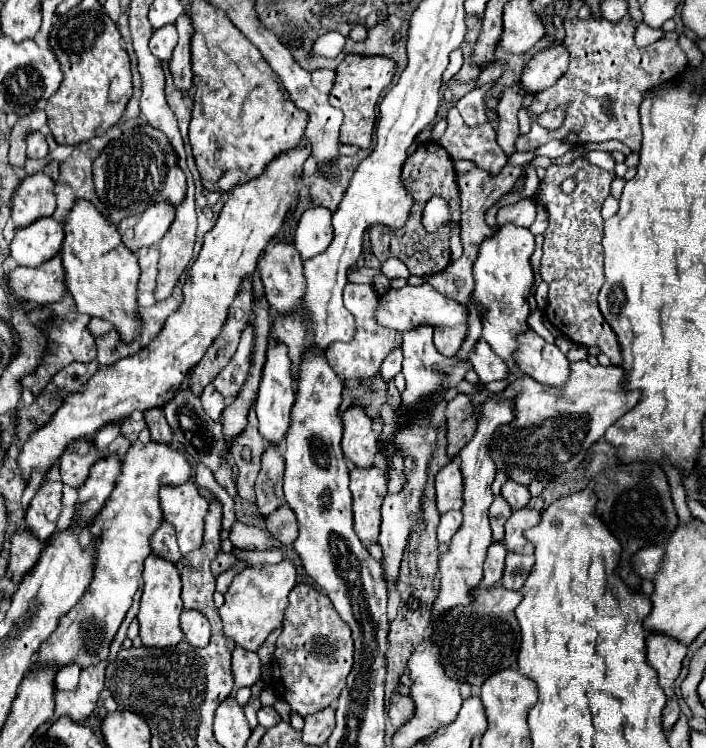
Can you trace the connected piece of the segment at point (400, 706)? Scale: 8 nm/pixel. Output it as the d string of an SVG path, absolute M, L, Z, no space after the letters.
M394 693L390 699L390 721L396 729L400 729L414 715L414 701L400 693Z

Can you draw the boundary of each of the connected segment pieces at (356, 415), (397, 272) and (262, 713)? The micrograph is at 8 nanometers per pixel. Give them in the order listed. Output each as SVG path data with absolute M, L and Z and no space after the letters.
M348 407L340 411L340 419L344 423L342 451L356 467L368 467L376 459L378 441L372 429L372 419L366 415L362 407Z
M388 259L382 263L382 273L388 277L388 279L394 279L394 277L402 277L406 279L410 273L408 269L404 267L404 263L400 263L398 259Z
M260 707L260 711L258 711L258 723L260 723L264 729L274 727L278 721L280 721L280 715L276 713L274 707Z

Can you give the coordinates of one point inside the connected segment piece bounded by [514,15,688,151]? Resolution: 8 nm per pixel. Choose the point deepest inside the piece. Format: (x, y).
(605, 67)

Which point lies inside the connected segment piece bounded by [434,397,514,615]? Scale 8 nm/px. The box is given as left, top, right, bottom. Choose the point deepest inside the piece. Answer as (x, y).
(460, 570)

